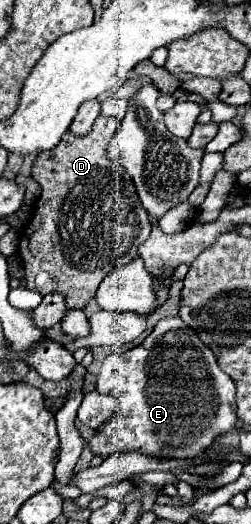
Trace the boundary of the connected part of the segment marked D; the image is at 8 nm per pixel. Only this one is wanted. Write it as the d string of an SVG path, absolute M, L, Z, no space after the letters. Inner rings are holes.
M100 114L90 134L74 136L66 130L58 146L40 152L32 166L32 178L42 186L42 194L30 224L19 239L18 253L26 272L26 288L38 290L40 294L58 290L66 296L68 308L84 308L96 294L102 278L114 268L138 258L138 246L150 236L150 218L138 200L134 182L106 156L106 148L118 128L118 120Z

